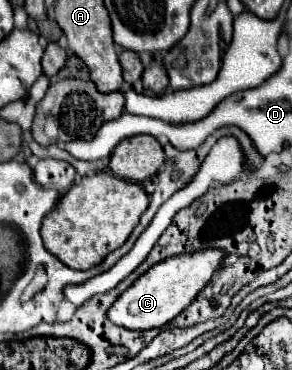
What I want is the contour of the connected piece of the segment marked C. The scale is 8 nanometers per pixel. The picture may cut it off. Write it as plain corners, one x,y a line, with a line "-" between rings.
205,249
193,255
175,255
157,263
153,269
143,273
107,311
107,319
119,327
141,331
163,327
173,317
177,317
195,297
197,293
209,283
211,275
219,269
223,259
223,251

